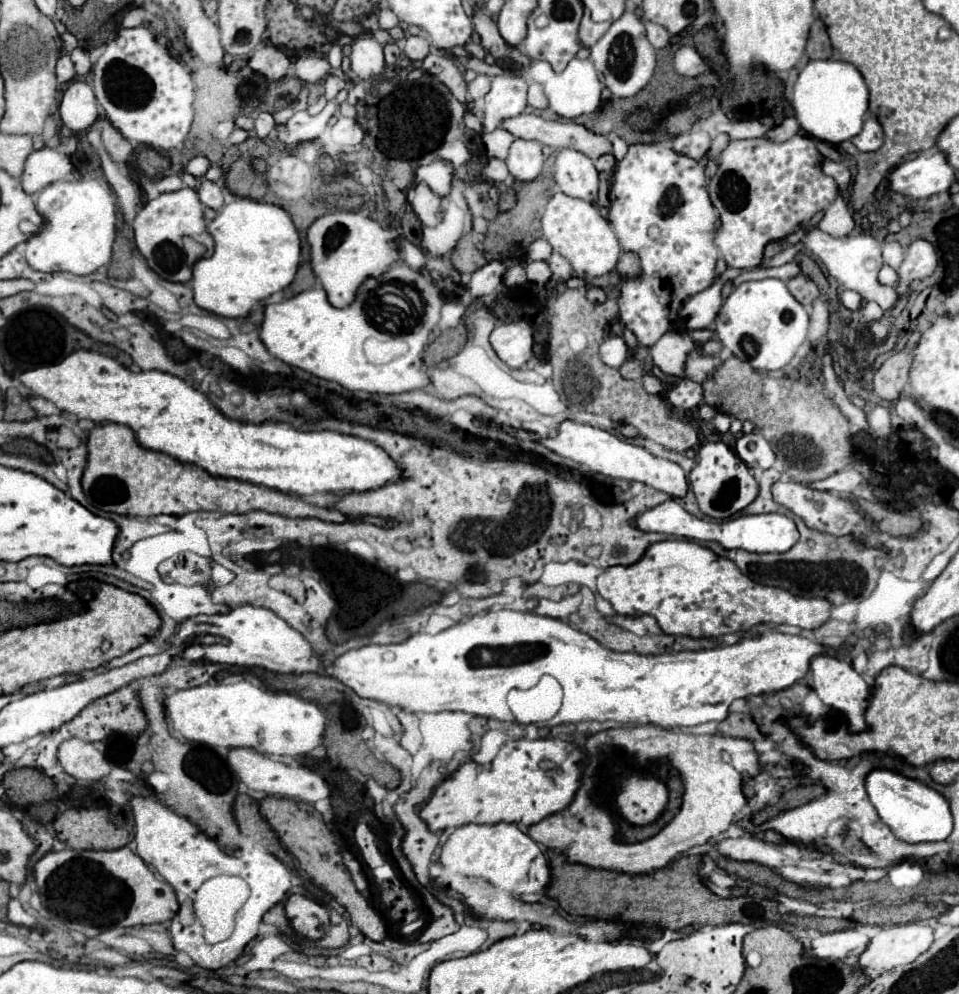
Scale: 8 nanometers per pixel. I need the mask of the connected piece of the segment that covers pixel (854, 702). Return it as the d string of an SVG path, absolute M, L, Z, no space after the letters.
M819 655L811 661L811 677L813 677L813 689L817 691L819 699L829 709L835 709L835 711L843 713L843 717L847 719L849 733L869 731L869 725L865 721L865 711L867 711L867 705L869 705L871 689L863 681L863 677L851 667L849 661L833 657L833 655Z

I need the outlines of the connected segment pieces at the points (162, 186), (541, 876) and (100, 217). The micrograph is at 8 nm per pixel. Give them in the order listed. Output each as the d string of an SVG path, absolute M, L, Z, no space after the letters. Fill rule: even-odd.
M171 175L171 177L159 179L155 185L157 185L159 193L165 193L165 191L179 191L183 187L183 181L179 175Z
M469 823L469 825L463 825L463 827L455 829L453 833L451 833L451 827L445 830L449 831L449 839L445 841L443 851L441 851L441 863L445 865L445 869L459 871L459 873L465 873L465 875L475 875L475 877L485 877L495 887L517 893L517 895L521 895L521 893L541 893L549 887L549 881L551 881L549 861L545 859L539 845L527 833L523 833L515 823L497 823L497 825Z
M57 181L47 185L39 197L37 197L37 211L47 219L47 229L33 235L25 245L25 259L27 263L41 273L57 273L67 271L73 275L91 275L99 267L109 265L111 261L111 247L115 241L115 219L117 219L117 207L115 207L115 195L111 187L103 181Z

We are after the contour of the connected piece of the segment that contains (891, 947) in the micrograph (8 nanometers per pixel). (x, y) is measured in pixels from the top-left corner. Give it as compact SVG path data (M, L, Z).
M927 923L887 925L871 939L871 945L859 957L861 971L889 971L897 965L913 963L933 943L933 927Z

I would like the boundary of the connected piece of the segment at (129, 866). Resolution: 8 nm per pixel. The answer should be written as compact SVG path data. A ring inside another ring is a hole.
M129 847L115 851L51 851L35 865L35 881L43 907L61 919L93 925L99 929L163 923L177 915L175 891L157 879L147 863Z

